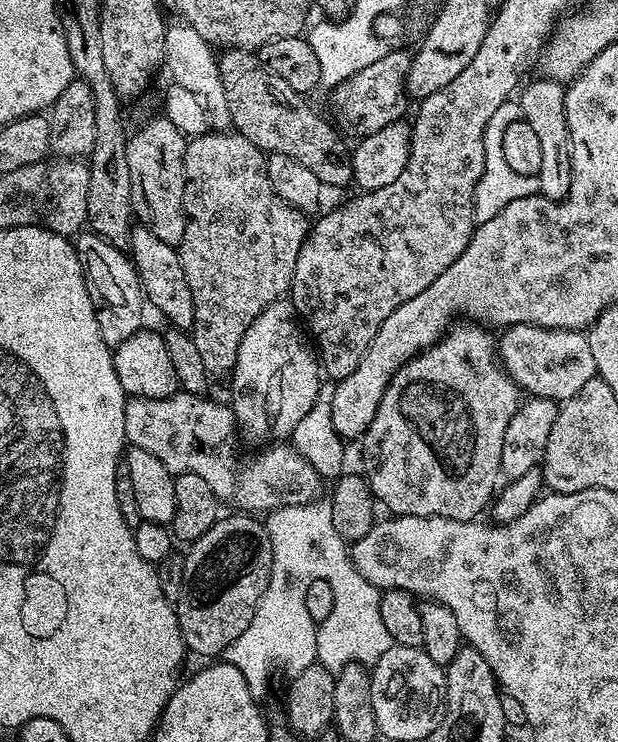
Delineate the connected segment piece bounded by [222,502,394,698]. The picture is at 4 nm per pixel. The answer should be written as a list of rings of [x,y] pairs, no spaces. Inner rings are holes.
[[[313,502],[311,504],[299,504],[298,506],[286,506],[276,508],[267,513],[266,527],[270,546],[272,547],[272,573],[268,579],[270,586],[263,594],[258,606],[255,608],[254,617],[246,630],[234,638],[230,646],[222,654],[223,661],[230,665],[238,666],[242,676],[246,678],[246,684],[250,688],[252,696],[263,697],[268,684],[276,670],[282,670],[288,678],[294,678],[302,670],[309,668],[317,661],[328,668],[332,673],[338,674],[347,664],[362,664],[371,666],[376,663],[386,650],[394,647],[390,634],[386,634],[386,626],[382,623],[380,613],[381,589],[375,588],[370,581],[362,578],[352,561],[349,545],[340,537],[338,530],[334,530],[334,518],[332,517],[331,503]],[[284,560],[288,564],[296,564],[293,568],[283,568]],[[283,580],[297,580],[300,586],[297,588],[276,588]],[[321,580],[330,585],[334,593],[334,610],[330,610],[330,618],[317,623],[310,617],[306,607],[306,590],[303,585]]]

